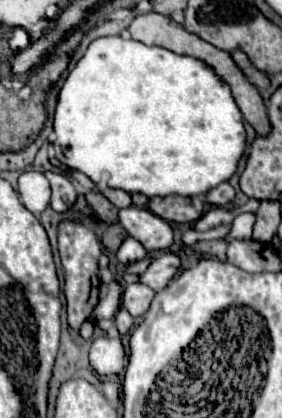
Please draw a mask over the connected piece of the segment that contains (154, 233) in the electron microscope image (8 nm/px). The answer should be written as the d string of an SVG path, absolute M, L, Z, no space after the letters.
M123 208L119 210L119 222L129 232L129 236L137 238L149 252L167 250L173 244L173 230L169 222L147 208Z

